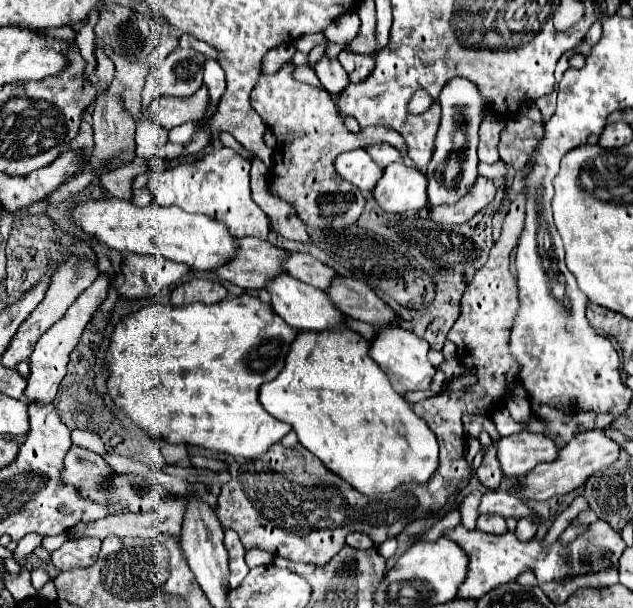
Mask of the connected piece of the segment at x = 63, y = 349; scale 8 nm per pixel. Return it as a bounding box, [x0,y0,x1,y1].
[26,275,110,401]

